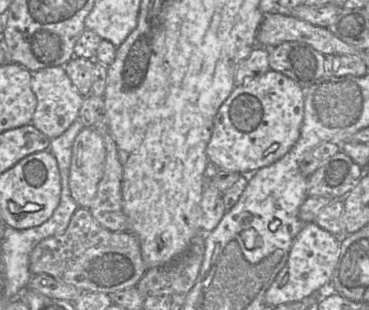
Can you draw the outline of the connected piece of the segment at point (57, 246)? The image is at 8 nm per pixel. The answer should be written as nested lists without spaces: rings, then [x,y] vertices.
[[[81,207],[72,215],[65,232],[39,242],[29,260],[32,276],[45,273],[80,291],[105,294],[137,286],[147,269],[135,234],[107,230],[94,220],[89,209]]]

